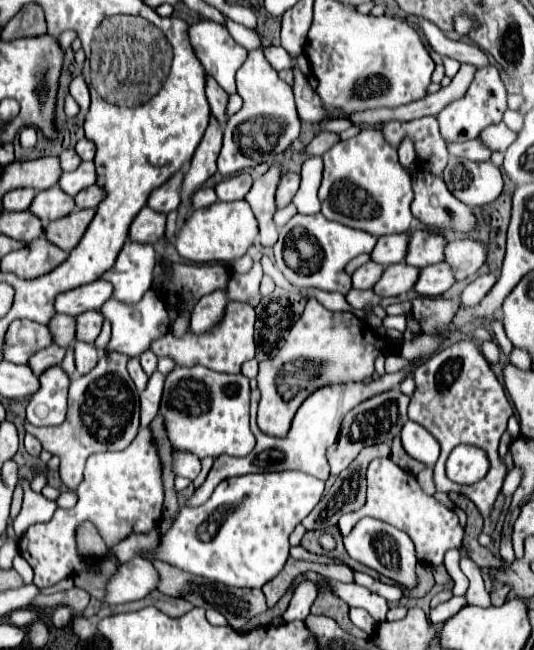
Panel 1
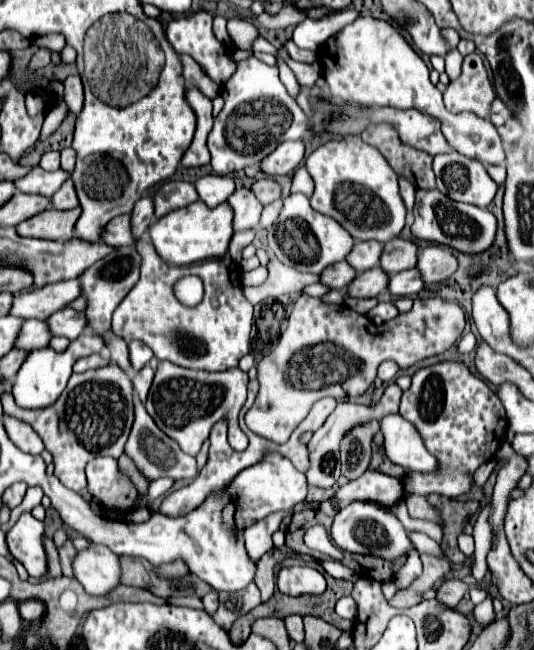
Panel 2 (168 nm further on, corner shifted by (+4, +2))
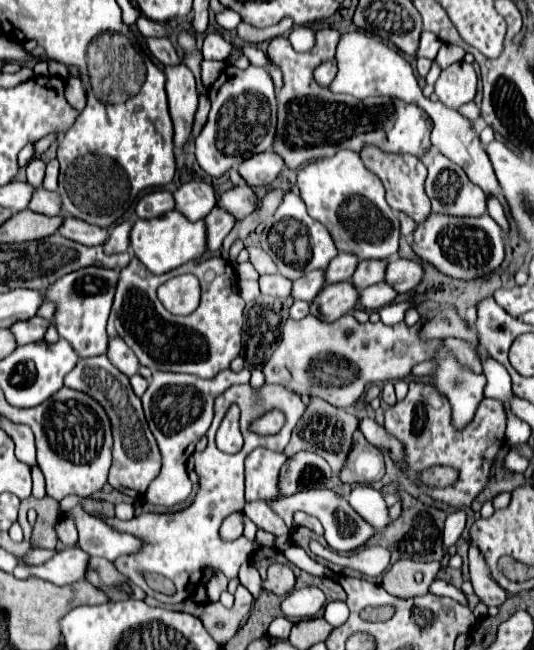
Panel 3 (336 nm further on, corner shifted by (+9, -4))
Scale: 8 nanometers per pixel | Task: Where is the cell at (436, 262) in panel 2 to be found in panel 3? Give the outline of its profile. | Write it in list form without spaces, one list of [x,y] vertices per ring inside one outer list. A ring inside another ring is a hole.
[[[392,258],[386,272],[386,282],[390,282],[396,292],[410,292],[424,280],[424,266],[416,260]]]

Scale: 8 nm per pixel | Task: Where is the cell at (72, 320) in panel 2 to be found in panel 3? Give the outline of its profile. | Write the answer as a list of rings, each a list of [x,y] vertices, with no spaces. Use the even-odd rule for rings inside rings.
[[[36,316],[36,318],[32,318],[32,320],[14,324],[10,330],[14,332],[16,342],[18,342],[20,346],[24,346],[24,344],[32,344],[32,342],[42,342],[42,340],[44,340],[44,334],[46,334],[46,330],[48,330],[50,326],[54,326],[52,320],[44,320],[44,318]]]

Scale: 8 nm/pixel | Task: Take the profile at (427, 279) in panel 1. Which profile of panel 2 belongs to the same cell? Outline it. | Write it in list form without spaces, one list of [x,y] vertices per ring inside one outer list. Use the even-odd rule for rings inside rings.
[[[403,270],[401,274],[393,274],[389,278],[389,286],[387,286],[387,292],[395,298],[401,298],[401,296],[413,296],[417,294],[419,290],[423,288],[423,280],[421,276],[417,274],[417,270]]]

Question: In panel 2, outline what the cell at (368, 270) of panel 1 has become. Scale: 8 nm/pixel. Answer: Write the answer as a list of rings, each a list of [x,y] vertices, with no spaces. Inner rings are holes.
[[[335,262],[333,266],[329,266],[329,270],[323,270],[323,274],[319,274],[319,282],[329,290],[343,290],[353,278],[355,272],[347,262]]]

